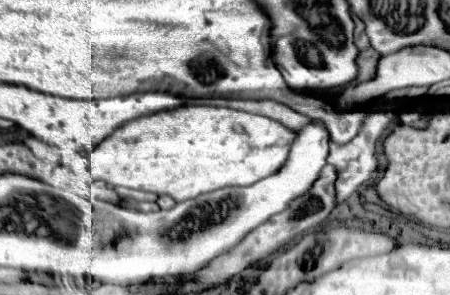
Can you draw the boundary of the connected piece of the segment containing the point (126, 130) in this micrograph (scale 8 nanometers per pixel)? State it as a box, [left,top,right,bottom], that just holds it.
[85,106,295,202]

